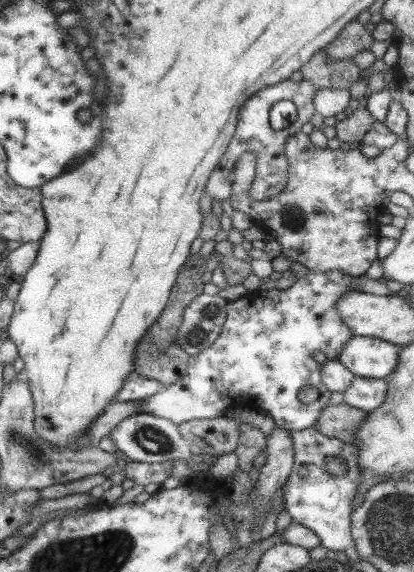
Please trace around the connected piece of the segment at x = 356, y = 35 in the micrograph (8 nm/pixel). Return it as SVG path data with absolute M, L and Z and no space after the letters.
M353 20L347 22L337 32L333 42L327 42L327 46L324 46L323 49L331 59L345 60L345 58L354 57L361 50L369 51L371 44L373 44L373 39L370 31L358 21Z

